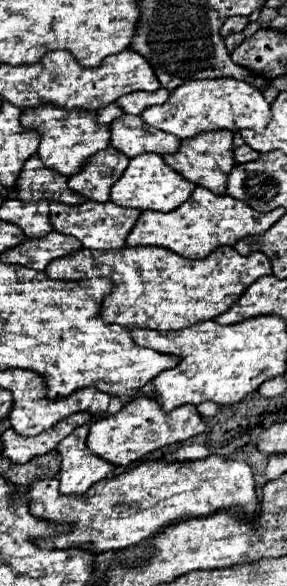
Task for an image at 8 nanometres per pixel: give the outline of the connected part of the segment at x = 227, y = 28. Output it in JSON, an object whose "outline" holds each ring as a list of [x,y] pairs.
{"outline":[[[229,17],[229,19],[223,23],[223,27],[221,27],[223,39],[227,39],[227,37],[233,35],[233,33],[241,33],[241,31],[247,27],[247,23],[249,23],[247,17]]]}

